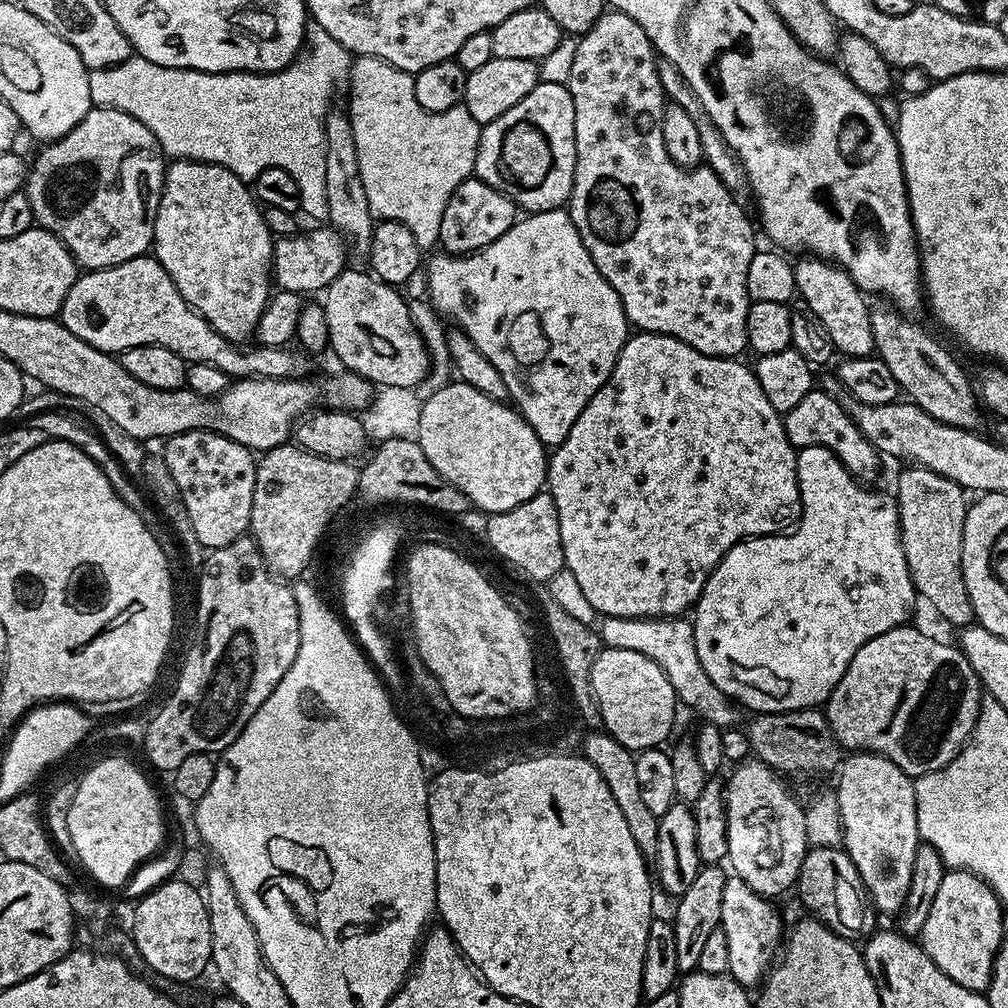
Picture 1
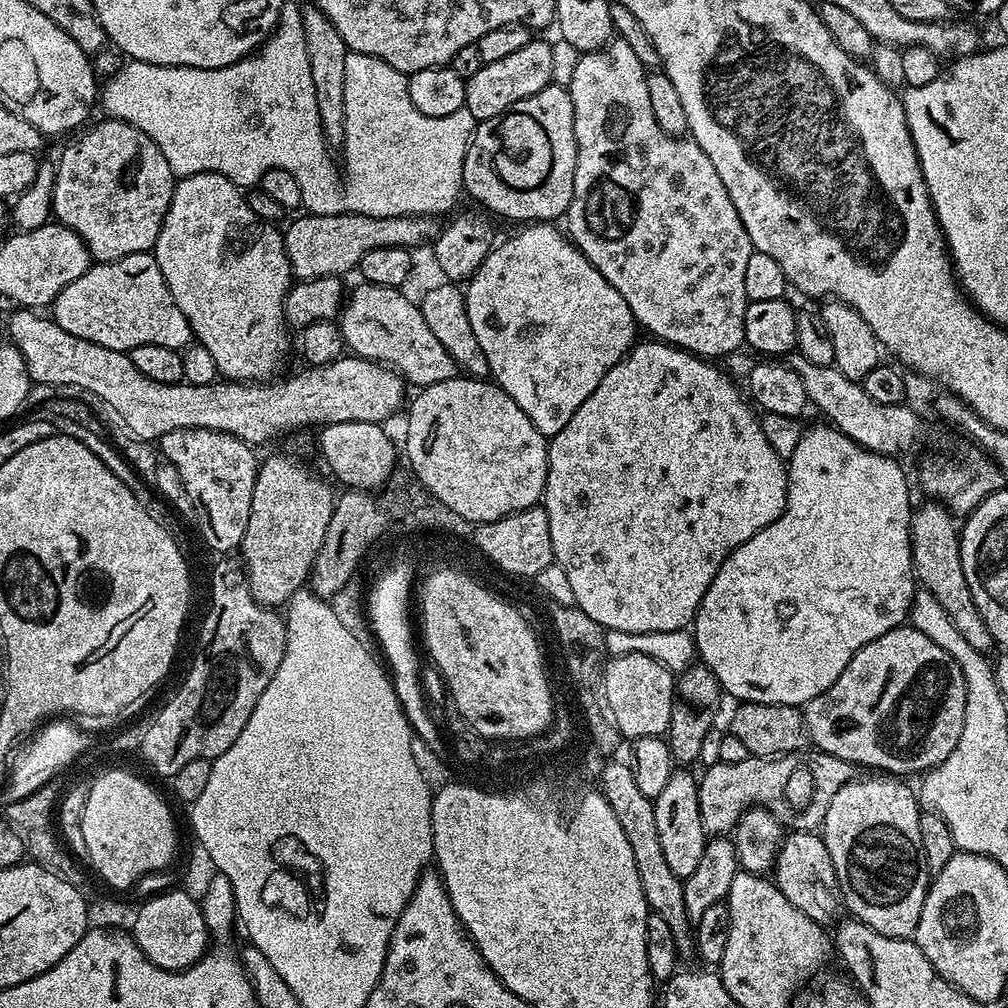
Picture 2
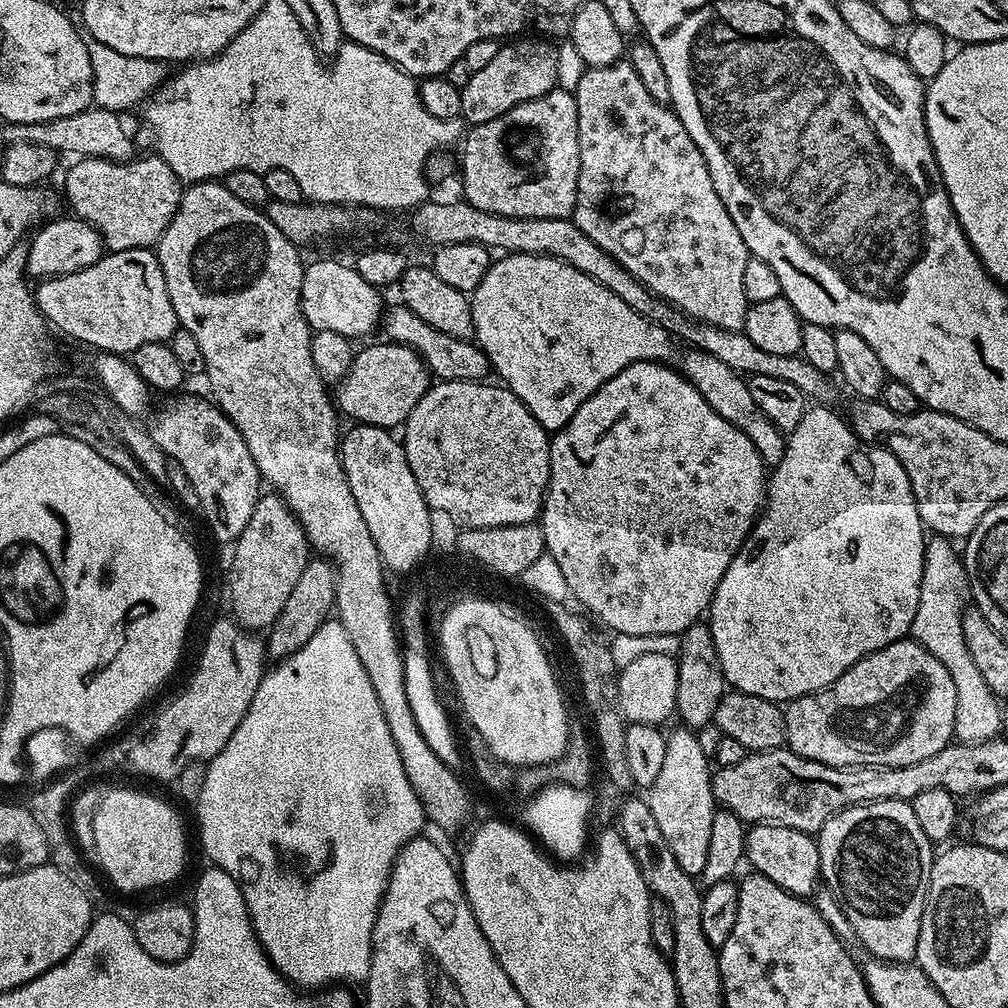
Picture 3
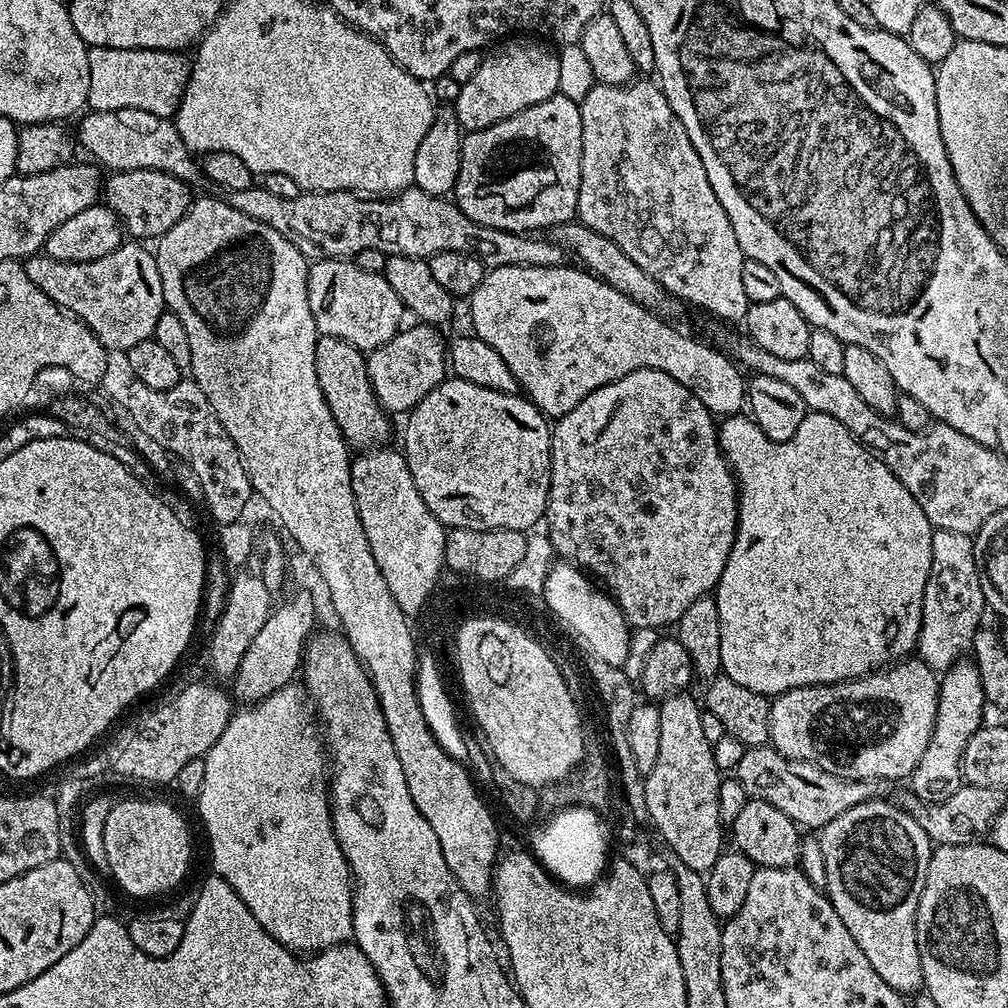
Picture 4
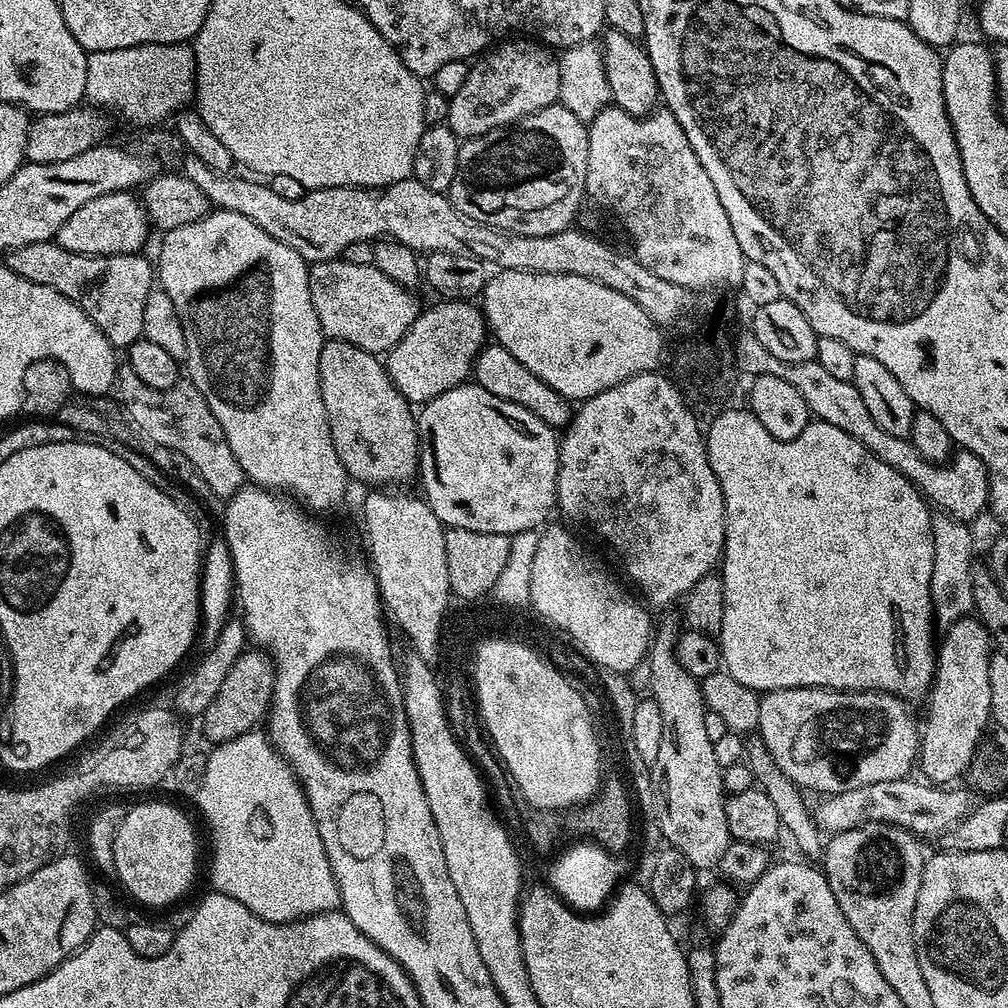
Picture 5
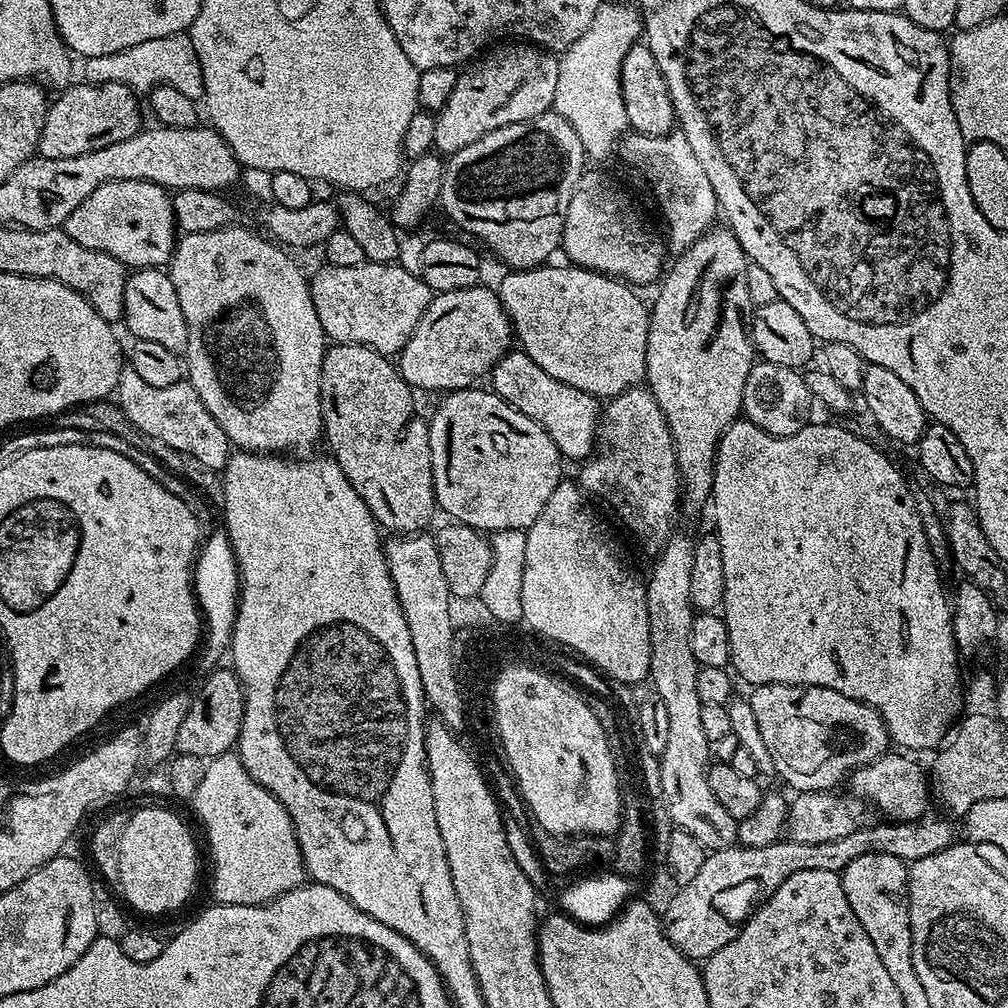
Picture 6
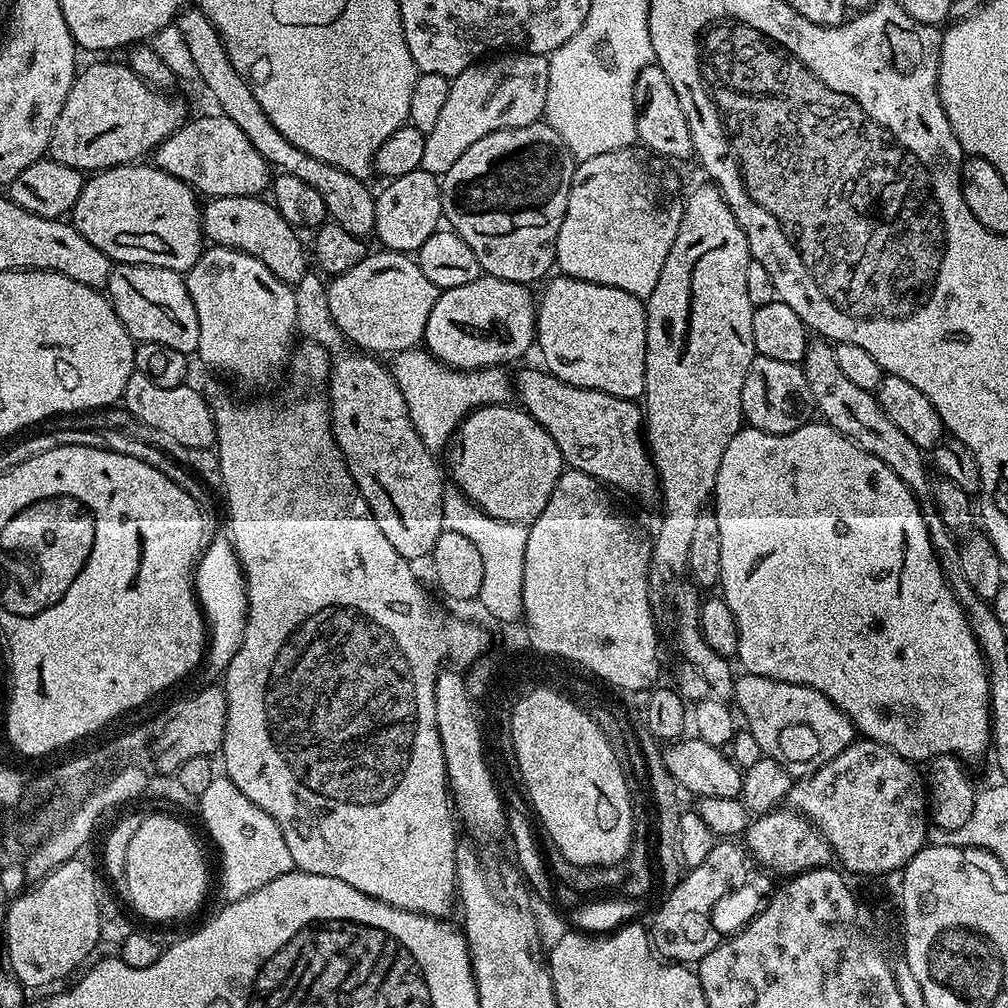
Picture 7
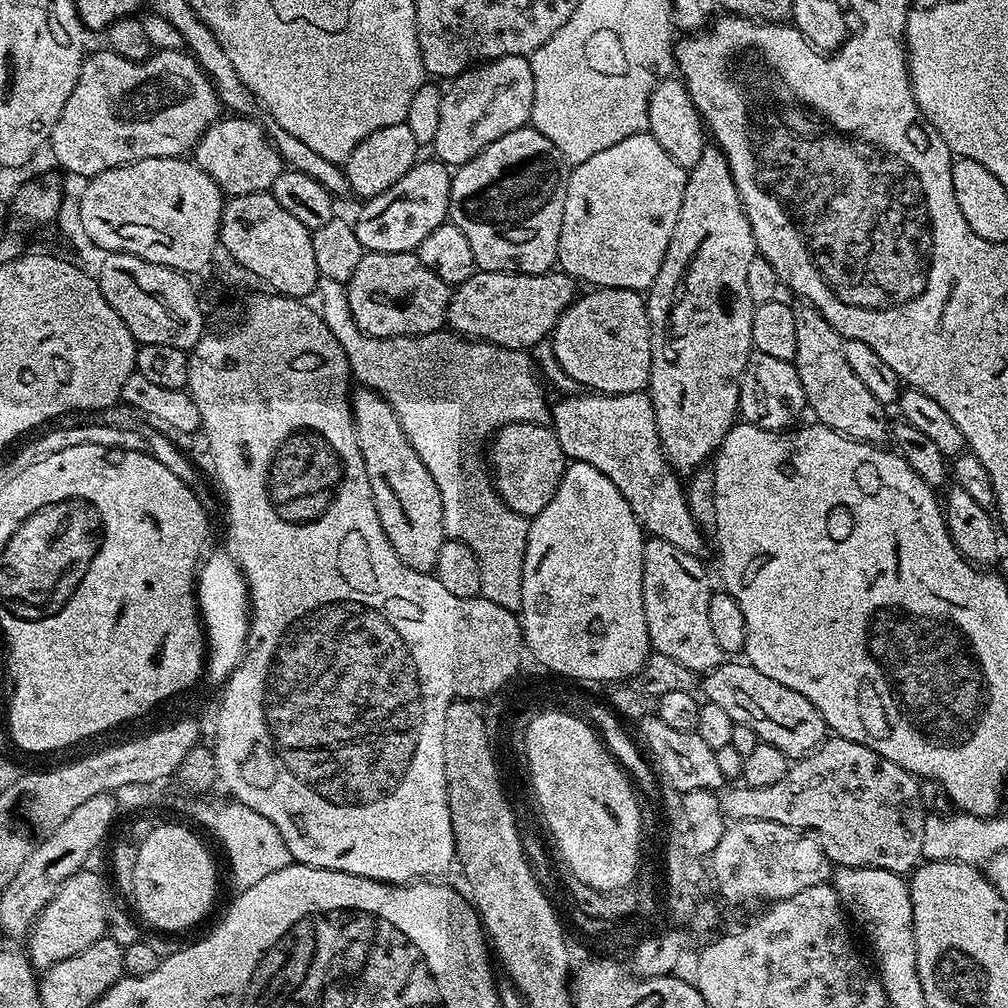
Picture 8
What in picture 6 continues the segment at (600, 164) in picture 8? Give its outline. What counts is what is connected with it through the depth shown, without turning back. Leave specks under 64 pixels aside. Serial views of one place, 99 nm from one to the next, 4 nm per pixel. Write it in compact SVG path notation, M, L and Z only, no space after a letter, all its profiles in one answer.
M585 171L581 176L574 194L570 198L570 206L566 210L562 252L569 256L571 263L578 268L588 268L592 272L600 272L611 276L629 286L636 286L641 280L644 284L655 285L664 272L664 256L668 254L665 243L651 232L634 213L628 209L624 196L612 184L604 181L600 172Z

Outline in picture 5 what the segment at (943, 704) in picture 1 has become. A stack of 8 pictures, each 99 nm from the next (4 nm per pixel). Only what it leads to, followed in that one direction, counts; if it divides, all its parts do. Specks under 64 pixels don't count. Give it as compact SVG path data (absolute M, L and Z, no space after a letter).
M779 688L773 692L765 692L760 697L760 713L758 722L760 727L758 734L766 742L766 750L774 754L774 762L798 785L801 790L807 790L809 793L820 792L819 794L835 794L845 792L846 790L858 790L858 786L870 786L874 782L886 782L887 780L903 780L909 775L908 772L918 760L918 724L908 717L905 701L899 696L894 696L890 692L841 692L838 688Z

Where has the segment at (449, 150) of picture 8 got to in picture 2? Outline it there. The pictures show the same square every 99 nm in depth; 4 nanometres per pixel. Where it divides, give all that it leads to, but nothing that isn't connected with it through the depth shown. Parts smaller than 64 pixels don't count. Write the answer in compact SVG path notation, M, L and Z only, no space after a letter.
M532 38L526 46L522 46L522 50L508 55L507 58L502 58L499 62L482 64L478 72L467 80L464 107L468 108L472 117L479 122L502 114L510 106L514 106L514 102L522 102L522 98L530 98L530 94L538 94L538 90L547 88L552 83L551 53L552 45L547 39L544 41Z

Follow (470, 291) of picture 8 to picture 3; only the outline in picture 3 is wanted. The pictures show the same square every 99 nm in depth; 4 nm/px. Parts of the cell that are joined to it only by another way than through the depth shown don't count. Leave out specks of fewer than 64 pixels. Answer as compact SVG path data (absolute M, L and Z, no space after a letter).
M383 342L384 344L372 344L369 348L364 348L355 353L352 357L352 365L349 366L348 372L344 379L339 381L340 400L338 396L338 408L341 413L344 412L352 419L352 422L361 424L373 424L379 428L389 430L403 425L407 420L410 410L418 406L422 394L426 394L430 387L430 373L424 365L424 360L413 348L407 348L405 344L393 344Z

